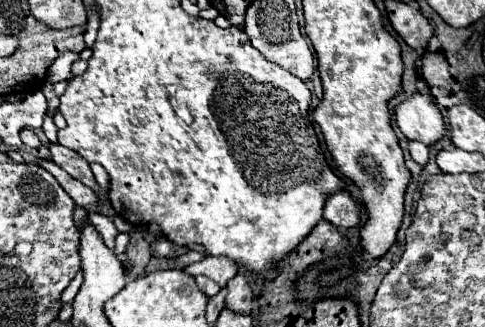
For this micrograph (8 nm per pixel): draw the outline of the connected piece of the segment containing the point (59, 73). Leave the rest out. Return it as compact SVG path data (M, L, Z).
M64 52L64 54L60 54L58 60L50 66L48 80L50 80L50 82L62 82L62 80L70 78L70 76L72 76L70 66L72 66L72 62L76 62L76 60L78 60L78 54L74 54L74 52Z

